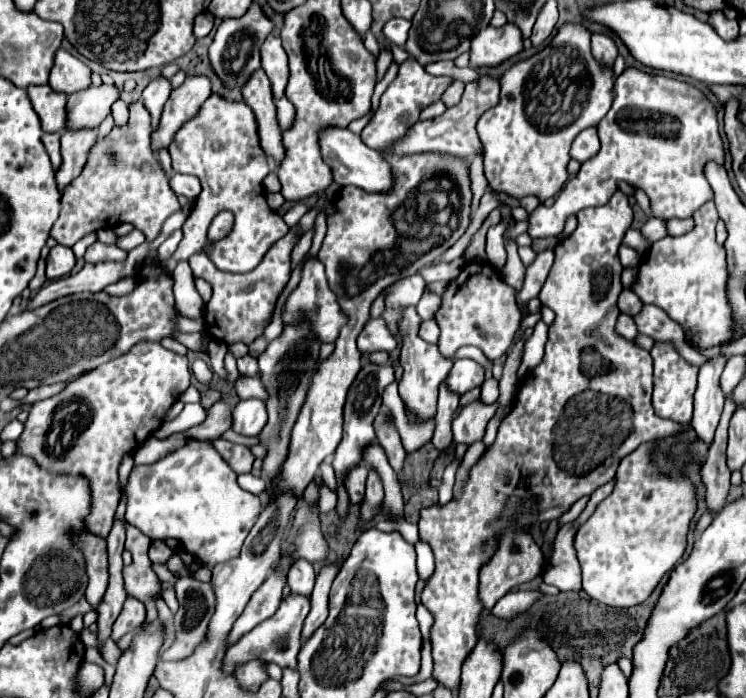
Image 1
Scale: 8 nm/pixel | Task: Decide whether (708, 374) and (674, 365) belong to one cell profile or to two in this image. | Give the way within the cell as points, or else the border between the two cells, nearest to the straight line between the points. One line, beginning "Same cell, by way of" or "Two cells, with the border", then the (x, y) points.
Two cells, with the border (690, 423), (692, 420), (694, 410), (694, 395), (696, 392), (699, 373), (698, 367)

